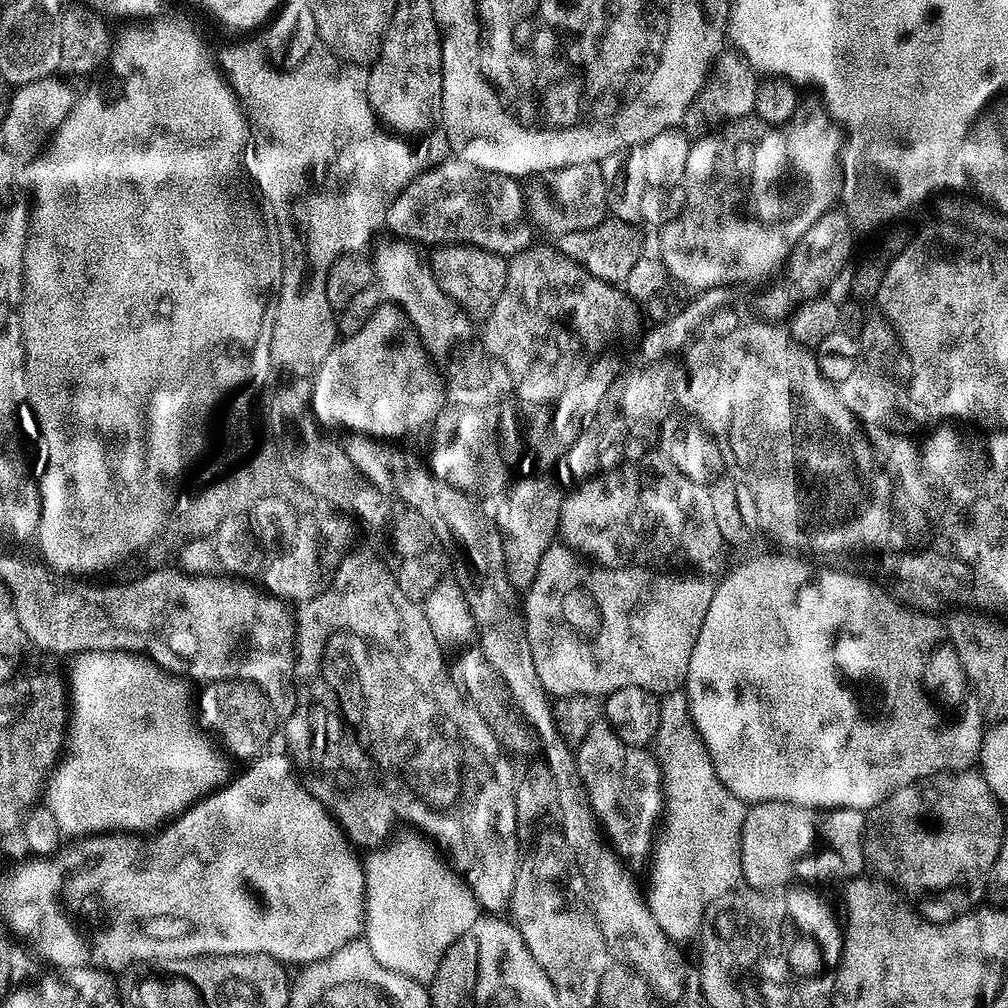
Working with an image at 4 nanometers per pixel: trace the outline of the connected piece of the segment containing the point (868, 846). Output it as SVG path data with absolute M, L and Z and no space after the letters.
M965 770L955 774L941 774L935 778L929 778L911 784L909 788L900 788L890 799L883 800L877 808L871 809L871 811L867 813L866 835L864 838L867 863L871 865L871 867L873 864L873 866L881 872L879 875L883 877L889 885L899 889L901 893L907 894L907 892L909 892L912 896L920 896L919 898L944 898L949 895L947 892L957 892L966 903L972 904L968 906L979 905L981 901L983 901L980 899L983 898L984 892L986 896L986 889L990 884L992 868L996 865L996 859L1000 853L1002 840L1006 835L1004 816L1000 811L1002 811L1002 805L990 790L990 786L986 786L984 777L972 770Z

